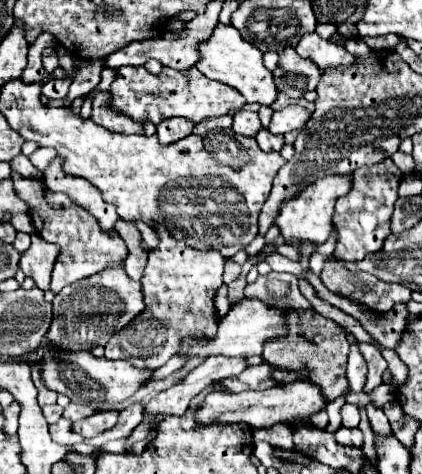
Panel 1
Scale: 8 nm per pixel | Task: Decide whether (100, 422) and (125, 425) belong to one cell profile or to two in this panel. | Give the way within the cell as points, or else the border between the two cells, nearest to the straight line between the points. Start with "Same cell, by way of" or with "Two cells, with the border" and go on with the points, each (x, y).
Two cells, with the border (85, 440), (98, 436), (99, 434), (102, 434), (103, 432), (109, 430), (109, 428), (115, 426), (120, 413)

